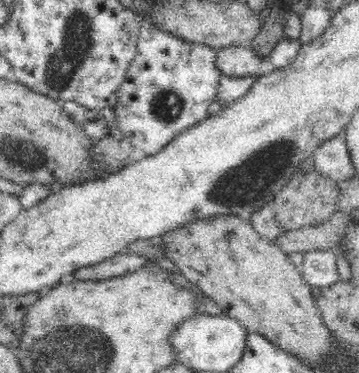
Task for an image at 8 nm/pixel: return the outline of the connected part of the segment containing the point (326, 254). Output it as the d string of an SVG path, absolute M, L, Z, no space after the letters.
M309 250L303 253L299 267L303 280L310 286L326 288L339 281L337 252L335 250Z

